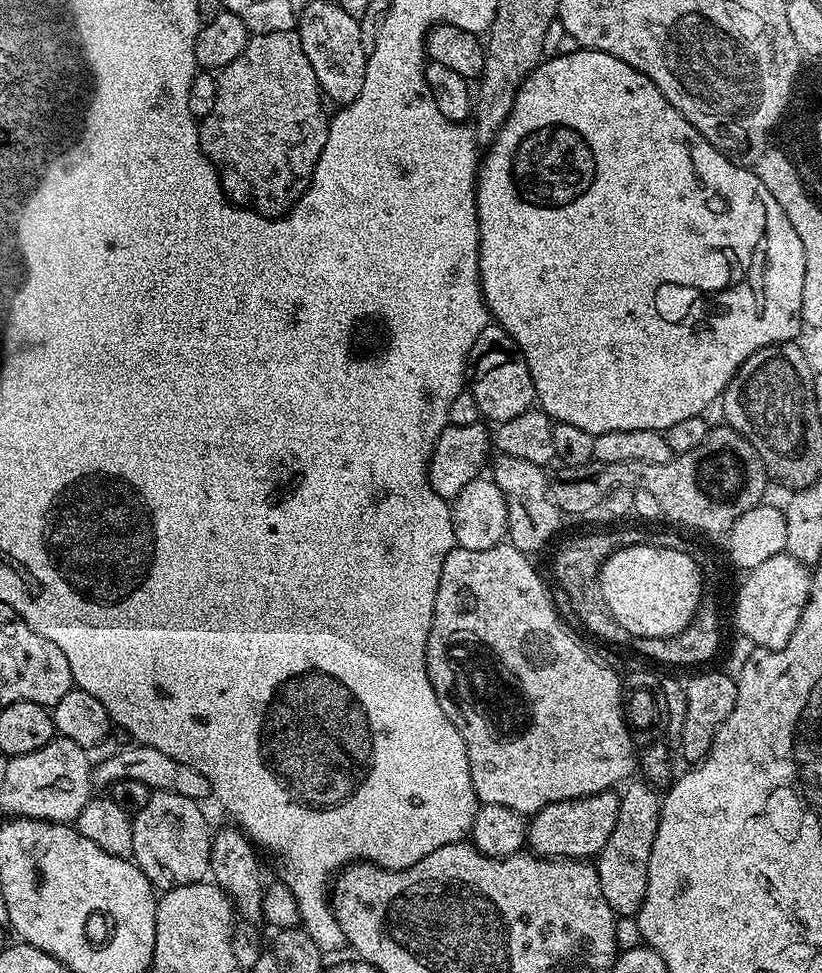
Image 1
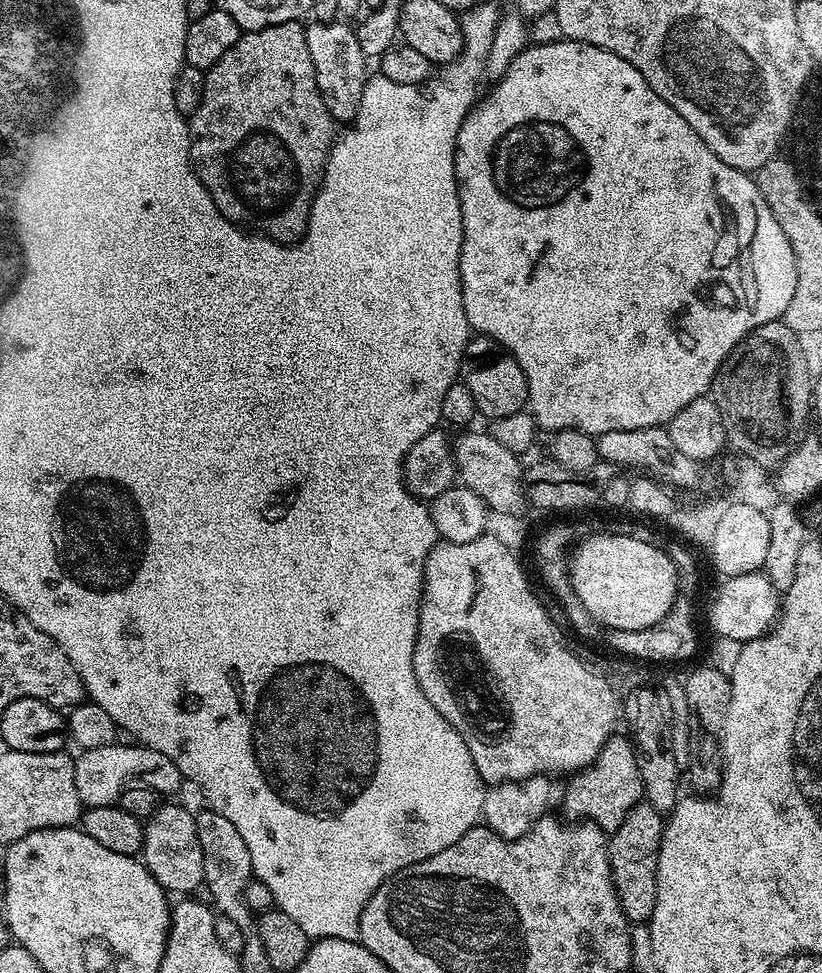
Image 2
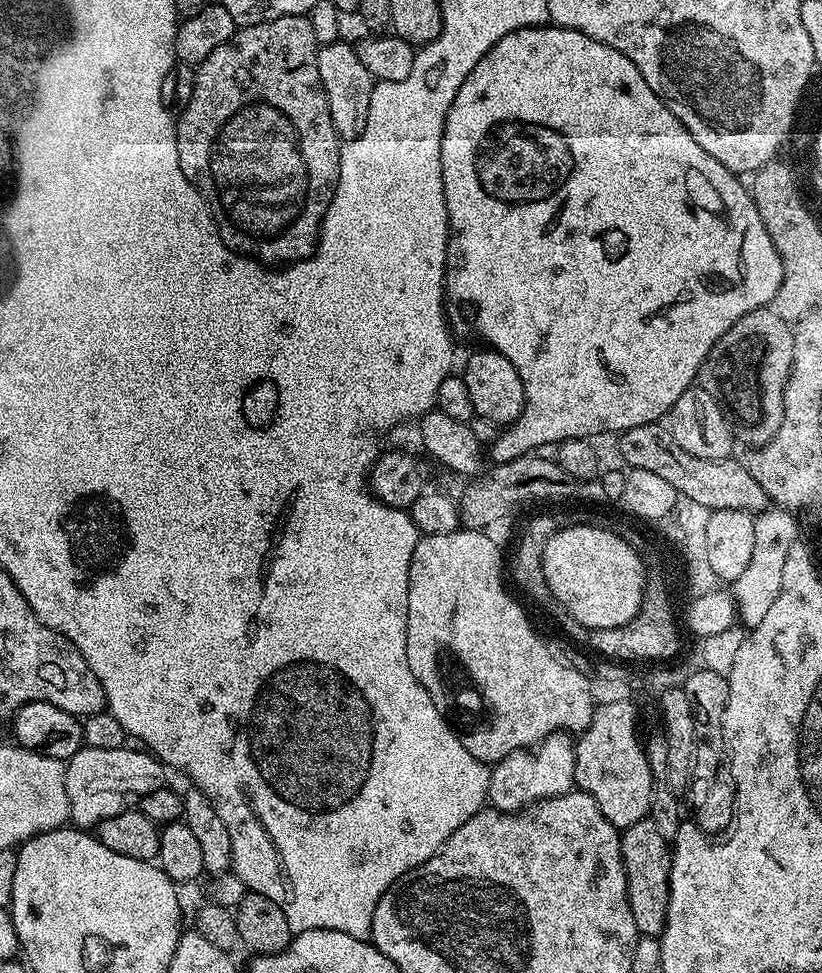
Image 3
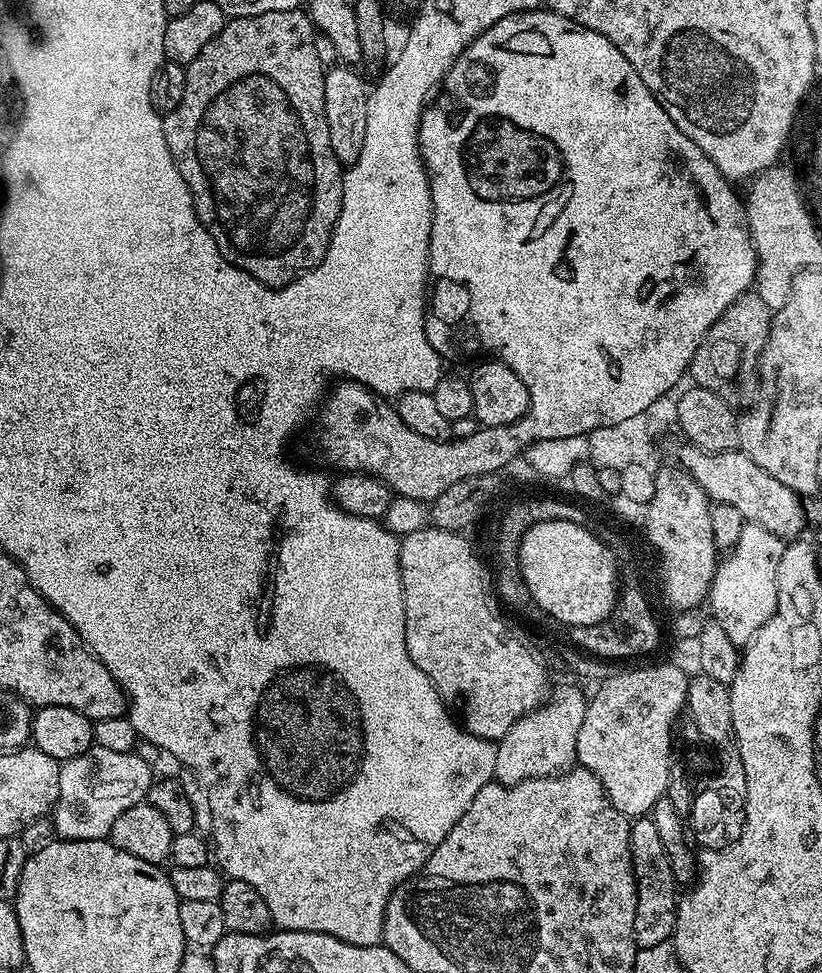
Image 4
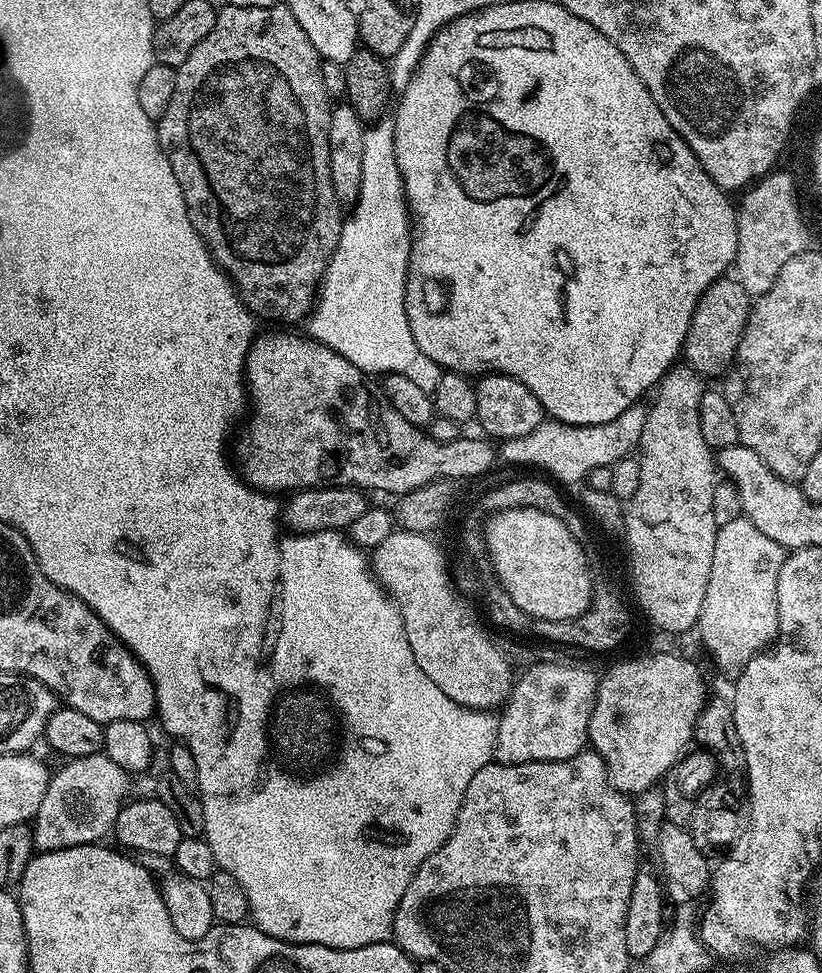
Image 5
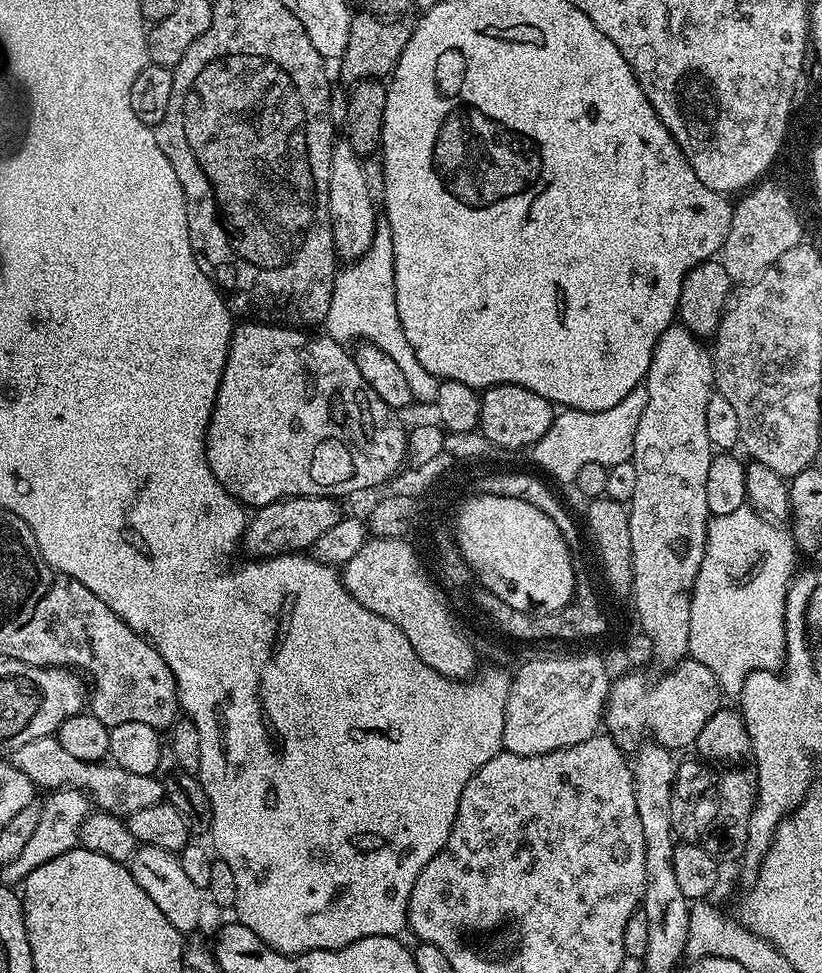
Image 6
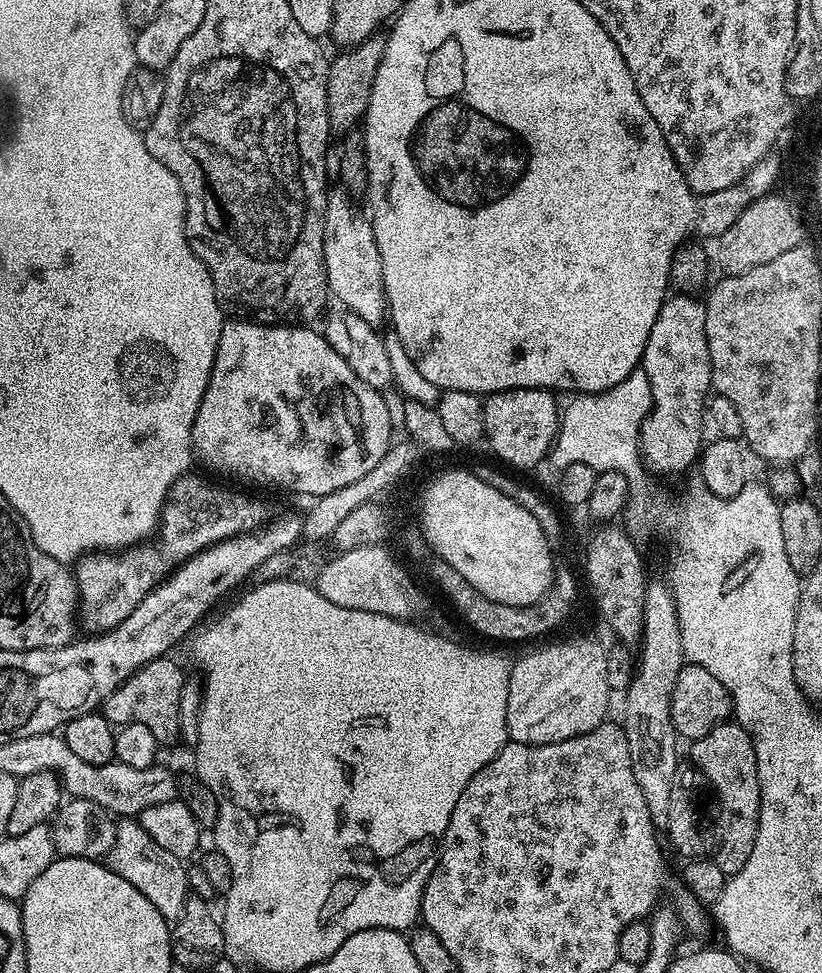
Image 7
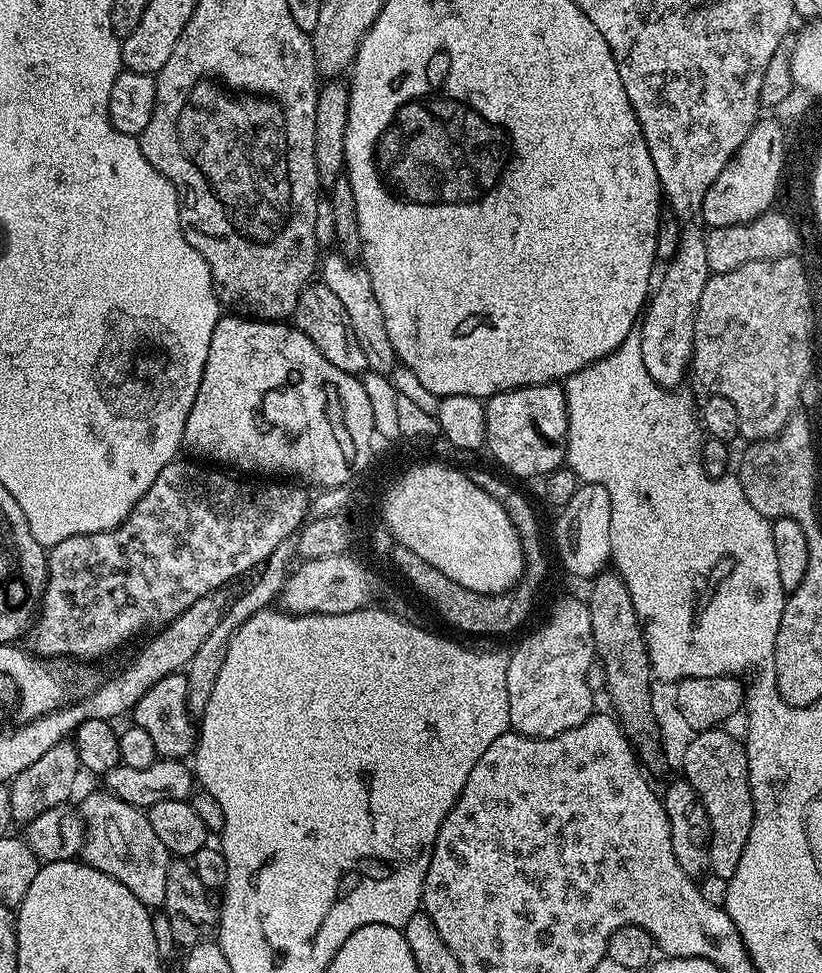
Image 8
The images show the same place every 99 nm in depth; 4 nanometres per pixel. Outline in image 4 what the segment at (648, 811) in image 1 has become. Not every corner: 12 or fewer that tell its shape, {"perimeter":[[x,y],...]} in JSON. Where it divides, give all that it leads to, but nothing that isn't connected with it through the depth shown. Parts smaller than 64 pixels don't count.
{"perimeter":[[651,815],[631,821],[636,947],[671,941],[678,885]]}

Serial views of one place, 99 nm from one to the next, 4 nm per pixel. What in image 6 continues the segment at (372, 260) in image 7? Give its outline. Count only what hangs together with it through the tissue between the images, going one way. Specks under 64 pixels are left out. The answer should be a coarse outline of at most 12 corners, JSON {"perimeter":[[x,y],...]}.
{"perimeter":[[333,143],[330,218],[337,257],[368,253],[378,204],[365,161]]}

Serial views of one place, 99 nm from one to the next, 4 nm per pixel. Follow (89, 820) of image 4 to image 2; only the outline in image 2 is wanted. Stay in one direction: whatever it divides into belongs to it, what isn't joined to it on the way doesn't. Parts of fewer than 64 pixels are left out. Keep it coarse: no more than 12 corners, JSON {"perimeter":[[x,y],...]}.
{"perimeter":[[117,742],[75,757],[84,808],[116,804],[148,772],[156,792],[179,790],[178,766],[153,748]]}

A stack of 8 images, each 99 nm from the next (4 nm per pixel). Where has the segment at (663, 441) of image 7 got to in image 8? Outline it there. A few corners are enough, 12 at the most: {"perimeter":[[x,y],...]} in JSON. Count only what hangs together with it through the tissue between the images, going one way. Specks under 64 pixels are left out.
{"perimeter":[[702,228],[676,256],[638,324],[642,362],[667,389],[689,375],[710,275]]}

